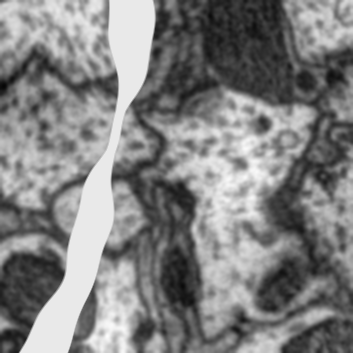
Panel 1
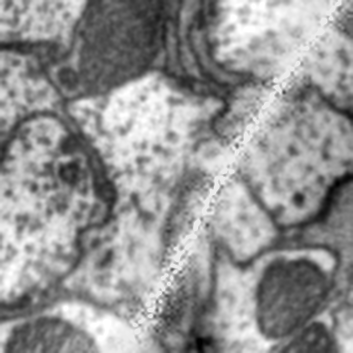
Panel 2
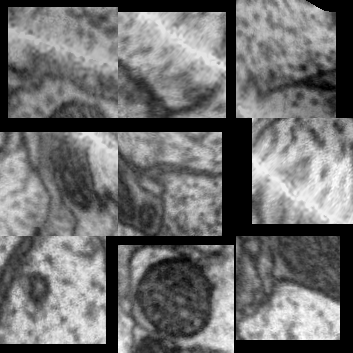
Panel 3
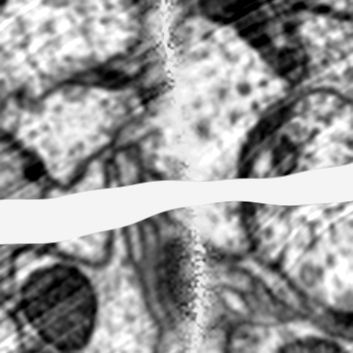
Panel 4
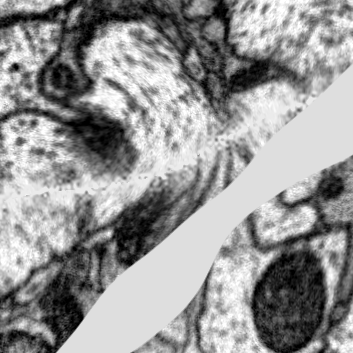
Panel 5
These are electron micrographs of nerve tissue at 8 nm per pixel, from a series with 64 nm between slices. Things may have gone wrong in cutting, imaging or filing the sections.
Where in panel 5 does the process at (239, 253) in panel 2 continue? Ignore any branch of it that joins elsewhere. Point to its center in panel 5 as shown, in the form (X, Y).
(274, 223)

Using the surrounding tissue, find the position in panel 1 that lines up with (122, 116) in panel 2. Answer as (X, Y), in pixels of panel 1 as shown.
(264, 126)

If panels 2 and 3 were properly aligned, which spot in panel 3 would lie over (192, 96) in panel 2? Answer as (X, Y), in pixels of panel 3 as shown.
(262, 315)

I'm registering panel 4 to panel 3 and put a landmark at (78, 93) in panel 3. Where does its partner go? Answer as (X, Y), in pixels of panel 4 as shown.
(316, 327)

